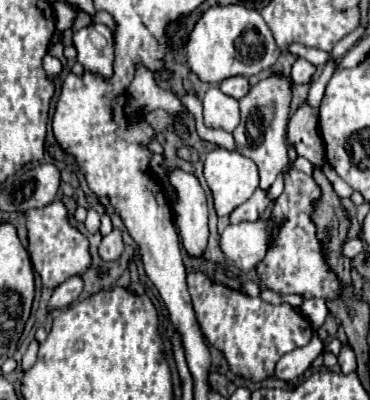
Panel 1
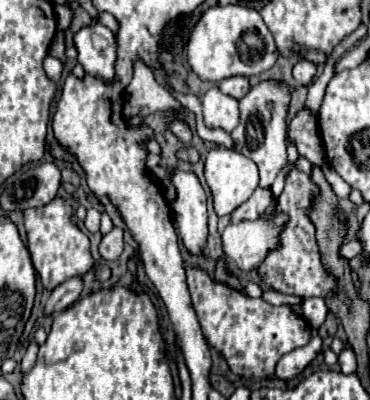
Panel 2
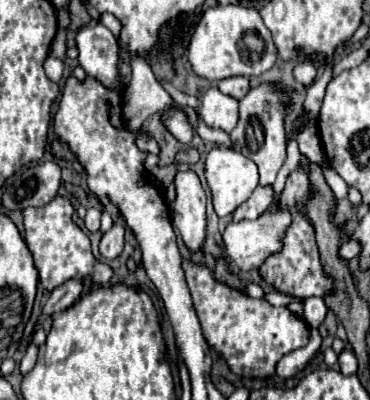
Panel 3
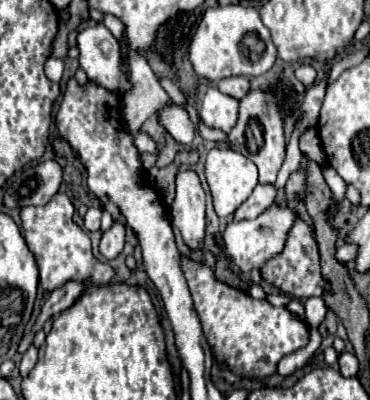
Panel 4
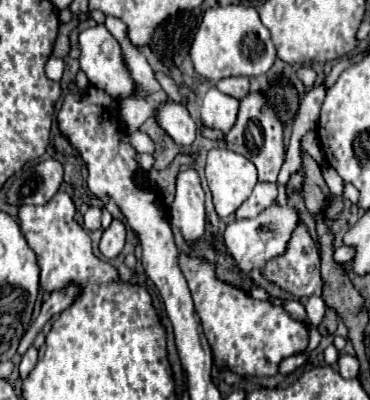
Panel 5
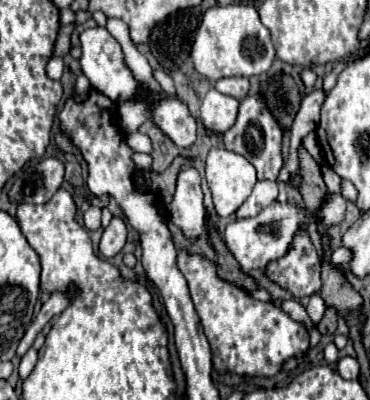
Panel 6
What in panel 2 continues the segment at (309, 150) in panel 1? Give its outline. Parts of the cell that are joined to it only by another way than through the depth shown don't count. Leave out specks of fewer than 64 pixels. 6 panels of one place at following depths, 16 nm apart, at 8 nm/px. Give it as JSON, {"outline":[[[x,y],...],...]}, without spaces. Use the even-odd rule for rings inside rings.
{"outline":[[[302,108],[290,124],[290,140],[298,144],[300,156],[308,158],[312,164],[324,164],[324,148],[318,134],[318,120],[308,108]]]}

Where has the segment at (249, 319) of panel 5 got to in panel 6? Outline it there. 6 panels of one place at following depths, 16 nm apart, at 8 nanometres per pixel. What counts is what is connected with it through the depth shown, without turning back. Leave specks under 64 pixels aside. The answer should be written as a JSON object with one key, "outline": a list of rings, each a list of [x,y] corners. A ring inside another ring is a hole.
{"outline":[[[178,252],[176,264],[184,274],[196,314],[212,348],[212,364],[218,374],[234,372],[240,376],[276,376],[290,358],[302,358],[308,352],[310,336],[304,324],[268,302],[252,298],[246,290],[218,276],[218,266],[204,254]]]}

